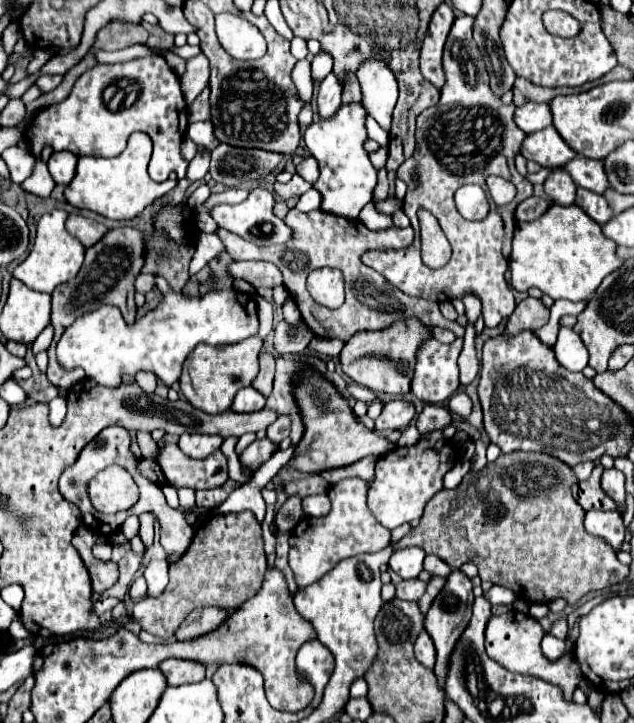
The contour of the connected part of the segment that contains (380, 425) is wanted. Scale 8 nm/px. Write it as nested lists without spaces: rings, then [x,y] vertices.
[[[396,399],[396,401],[388,401],[384,403],[384,409],[380,413],[380,417],[376,419],[374,429],[376,431],[392,431],[392,429],[404,429],[410,425],[412,417],[414,417],[414,405],[410,401],[404,399]]]

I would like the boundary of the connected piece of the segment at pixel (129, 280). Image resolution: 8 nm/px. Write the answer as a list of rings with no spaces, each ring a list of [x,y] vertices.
[[[120,227],[108,231],[96,247],[86,249],[86,259],[82,263],[82,269],[78,271],[76,279],[70,279],[68,283],[62,283],[52,293],[52,327],[54,327],[54,339],[48,347],[48,381],[56,387],[62,387],[70,391],[80,379],[86,379],[84,371],[64,371],[60,369],[56,361],[56,343],[62,337],[62,333],[80,317],[86,313],[96,311],[100,305],[116,305],[122,311],[122,317],[128,325],[136,321],[136,305],[134,305],[134,279],[140,273],[144,265],[144,239],[142,233],[130,227]]]

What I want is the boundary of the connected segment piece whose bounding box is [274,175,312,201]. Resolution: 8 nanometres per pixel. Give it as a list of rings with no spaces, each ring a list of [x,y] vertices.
[[[294,175],[286,185],[282,185],[282,183],[274,183],[274,191],[284,199],[284,201],[288,201],[288,199],[292,199],[292,197],[300,197],[300,195],[304,195],[308,189],[310,189],[312,185],[308,183],[308,181],[304,181],[302,177],[298,177],[298,175]]]

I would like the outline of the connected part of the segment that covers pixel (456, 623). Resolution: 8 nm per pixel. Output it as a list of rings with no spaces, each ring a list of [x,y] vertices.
[[[454,569],[448,577],[446,577],[446,585],[444,589],[438,593],[438,597],[434,599],[430,611],[426,613],[426,631],[428,635],[432,637],[434,645],[436,645],[436,653],[438,653],[438,659],[436,659],[436,667],[434,667],[434,673],[436,673],[436,679],[438,679],[438,685],[440,689],[444,689],[444,679],[448,675],[448,663],[450,663],[450,657],[452,657],[452,651],[456,647],[456,641],[460,639],[460,635],[464,633],[464,627],[468,627],[468,619],[472,615],[472,603],[474,603],[474,595],[472,595],[472,583],[470,579]]]

